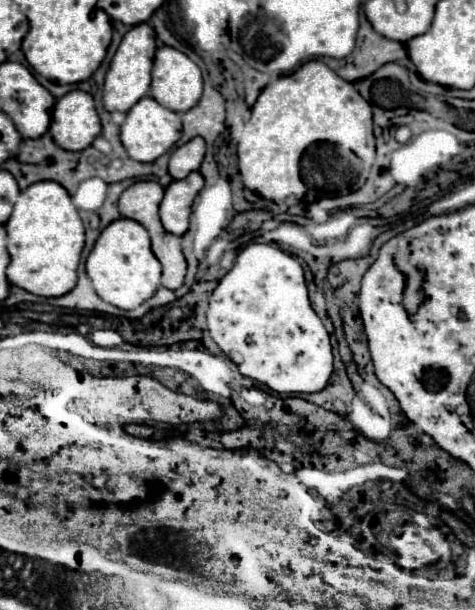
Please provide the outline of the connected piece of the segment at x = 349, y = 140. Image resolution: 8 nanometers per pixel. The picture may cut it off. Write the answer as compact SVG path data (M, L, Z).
M307 61L295 73L277 79L261 91L253 105L251 119L245 125L241 143L237 147L237 157L245 187L275 203L283 203L287 199L301 201L309 191L321 191L327 197L357 191L367 181L375 159L371 103L357 93L353 83L341 79L325 63Z

